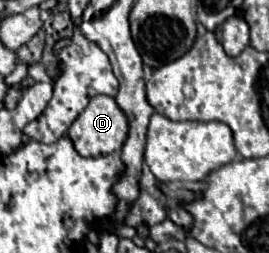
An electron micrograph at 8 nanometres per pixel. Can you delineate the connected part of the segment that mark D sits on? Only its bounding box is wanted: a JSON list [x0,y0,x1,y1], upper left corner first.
[68,96,128,156]

